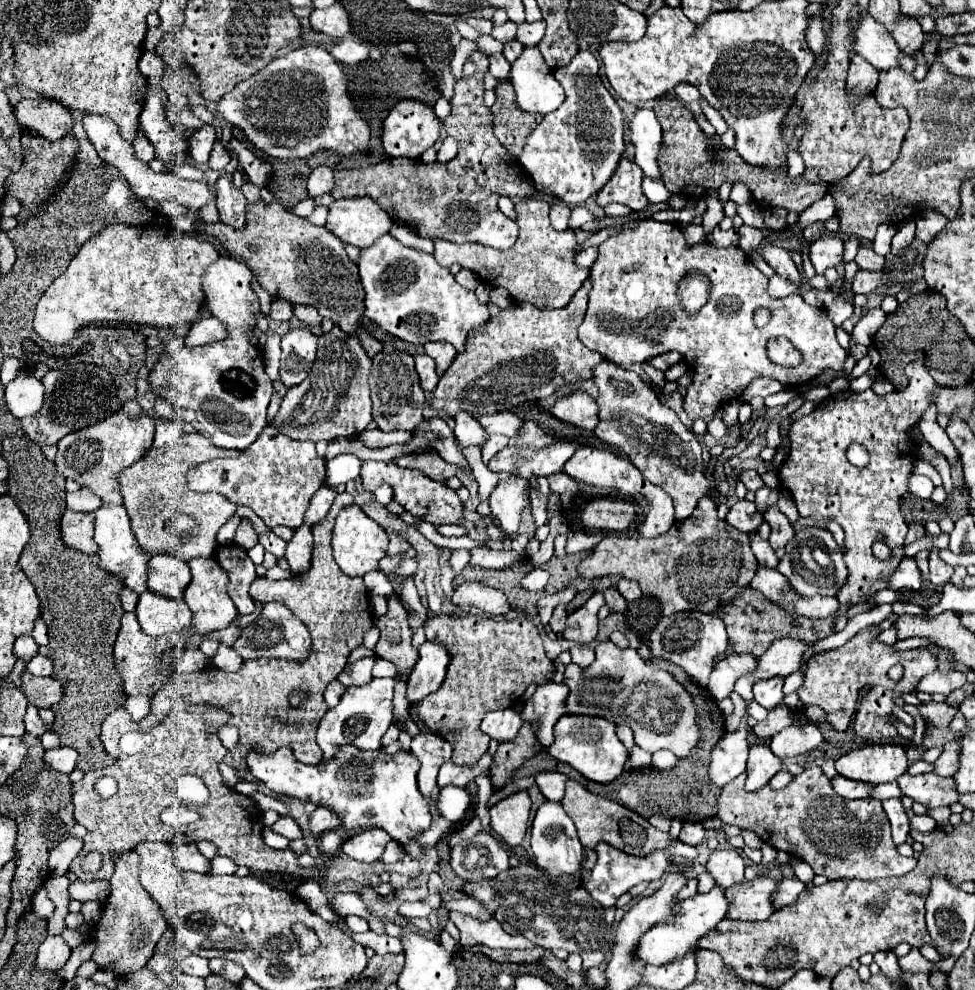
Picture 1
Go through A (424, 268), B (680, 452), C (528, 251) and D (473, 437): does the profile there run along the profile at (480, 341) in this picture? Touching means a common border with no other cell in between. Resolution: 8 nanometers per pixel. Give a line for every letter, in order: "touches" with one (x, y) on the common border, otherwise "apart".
A: touches (471, 332)
B: touches (594, 368)
C: touches (551, 308)
D: touches (466, 412)

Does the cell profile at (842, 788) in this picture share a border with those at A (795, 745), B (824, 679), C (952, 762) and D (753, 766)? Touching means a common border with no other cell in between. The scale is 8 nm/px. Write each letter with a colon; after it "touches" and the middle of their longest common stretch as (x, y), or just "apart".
A: apart
B: apart
C: apart
D: apart

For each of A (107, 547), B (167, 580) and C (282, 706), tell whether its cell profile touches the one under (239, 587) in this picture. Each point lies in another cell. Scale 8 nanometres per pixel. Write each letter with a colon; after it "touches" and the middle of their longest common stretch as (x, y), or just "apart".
A: apart
B: apart
C: touches (249, 590)

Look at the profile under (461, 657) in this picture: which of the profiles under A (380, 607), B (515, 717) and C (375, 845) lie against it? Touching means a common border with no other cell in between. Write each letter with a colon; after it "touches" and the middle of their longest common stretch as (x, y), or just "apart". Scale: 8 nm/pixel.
A: apart
B: touches (493, 710)
C: apart

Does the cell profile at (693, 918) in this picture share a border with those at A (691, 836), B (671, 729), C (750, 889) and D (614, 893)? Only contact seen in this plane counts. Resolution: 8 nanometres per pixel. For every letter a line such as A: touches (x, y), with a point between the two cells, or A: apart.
A: apart
B: apart
C: touches (727, 899)
D: apart

